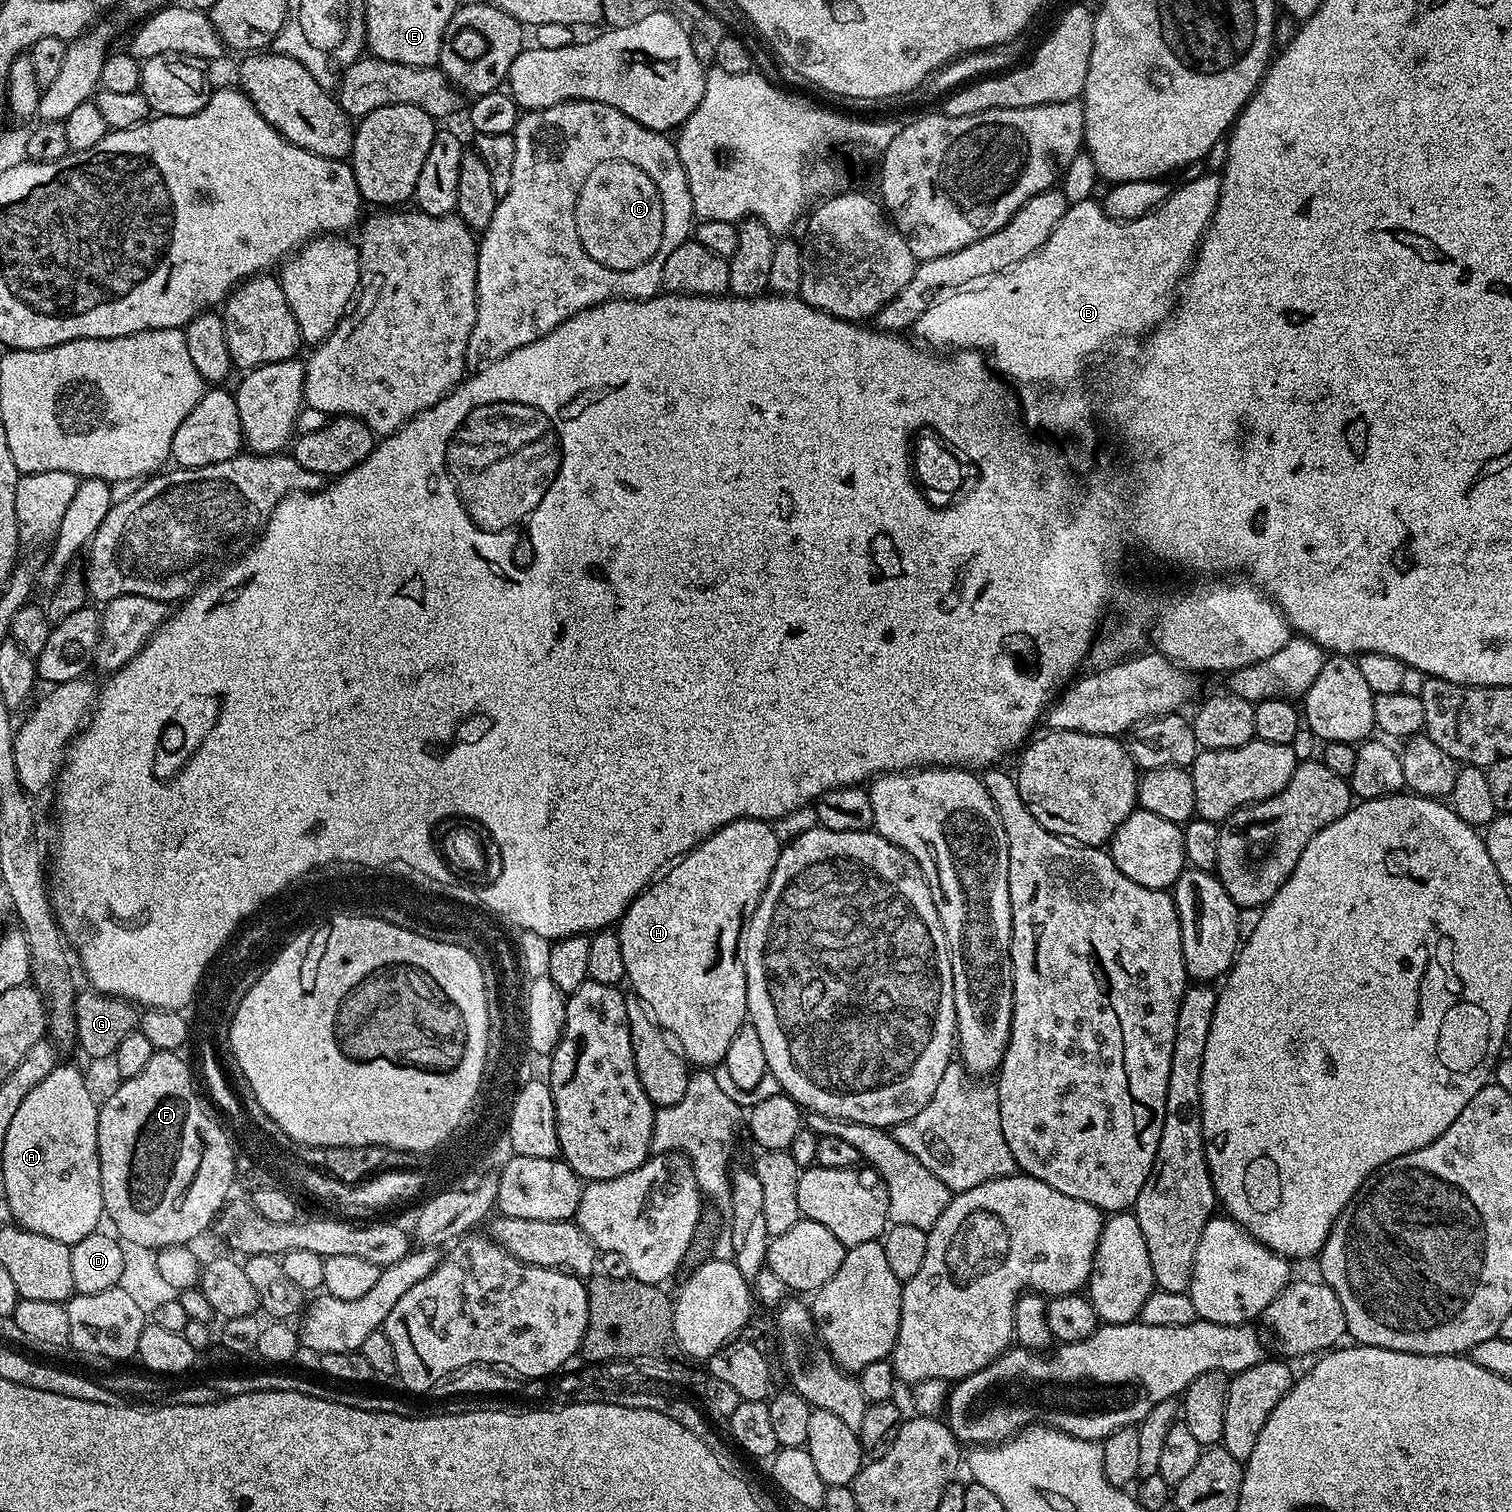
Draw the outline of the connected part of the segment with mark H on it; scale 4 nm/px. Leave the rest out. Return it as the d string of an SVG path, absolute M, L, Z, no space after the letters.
M735 820L730 822L719 828L712 836L706 837L698 847L690 849L685 856L681 856L659 878L653 879L643 892L639 892L632 899L630 906L618 921L618 931L622 942L622 962L626 962L626 980L629 985L632 983L631 991L647 1007L652 1014L652 1019L668 1033L669 1037L678 1045L679 1051L693 1065L719 1065L724 1059L730 1042L734 1039L734 1034L738 1034L738 1030L748 1020L748 991L746 990L746 970L744 969L744 957L742 955L742 937L748 921L752 919L757 906L760 905L762 894L774 874L774 866L778 866L781 847L782 842L774 834L771 823L767 820Z

